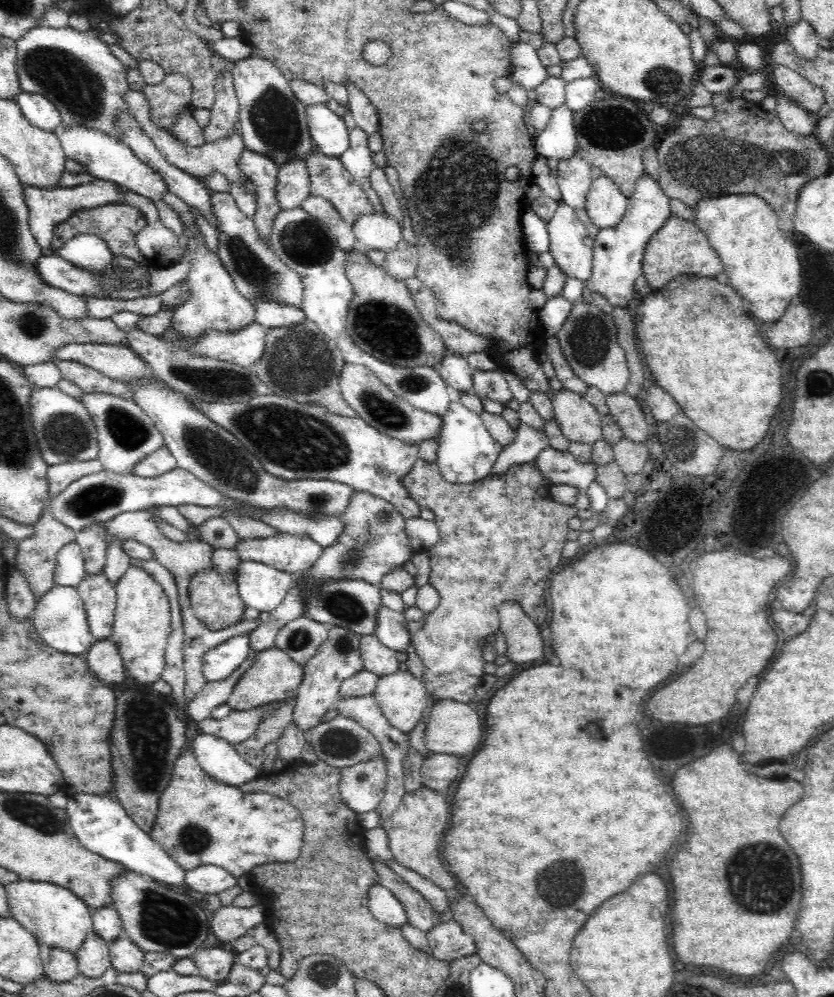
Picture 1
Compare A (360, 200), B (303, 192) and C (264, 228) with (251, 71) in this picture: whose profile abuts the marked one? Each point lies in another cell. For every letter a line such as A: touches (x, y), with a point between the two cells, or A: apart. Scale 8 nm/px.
A: touches (309, 154)
B: touches (291, 160)
C: touches (263, 156)

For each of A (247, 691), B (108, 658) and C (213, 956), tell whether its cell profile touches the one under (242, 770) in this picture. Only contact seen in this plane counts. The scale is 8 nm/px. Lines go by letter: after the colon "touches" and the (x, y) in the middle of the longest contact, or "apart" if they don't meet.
A: apart
B: apart
C: apart

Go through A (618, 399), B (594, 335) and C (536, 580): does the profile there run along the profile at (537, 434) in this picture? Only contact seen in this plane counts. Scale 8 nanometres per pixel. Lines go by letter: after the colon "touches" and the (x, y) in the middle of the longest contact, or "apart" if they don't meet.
A: apart
B: apart
C: touches (511, 465)

